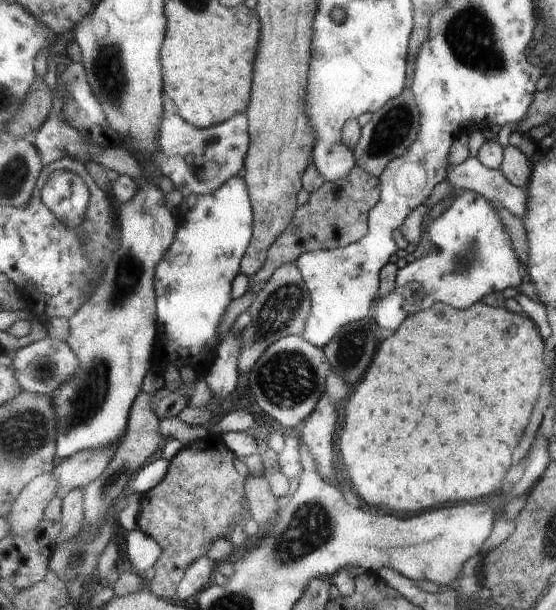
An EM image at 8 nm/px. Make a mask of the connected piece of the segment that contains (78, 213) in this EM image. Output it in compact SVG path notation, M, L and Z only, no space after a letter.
M69 179L67 195L43 195L43 201L55 215L69 227L81 225L89 207L89 191L79 179Z

